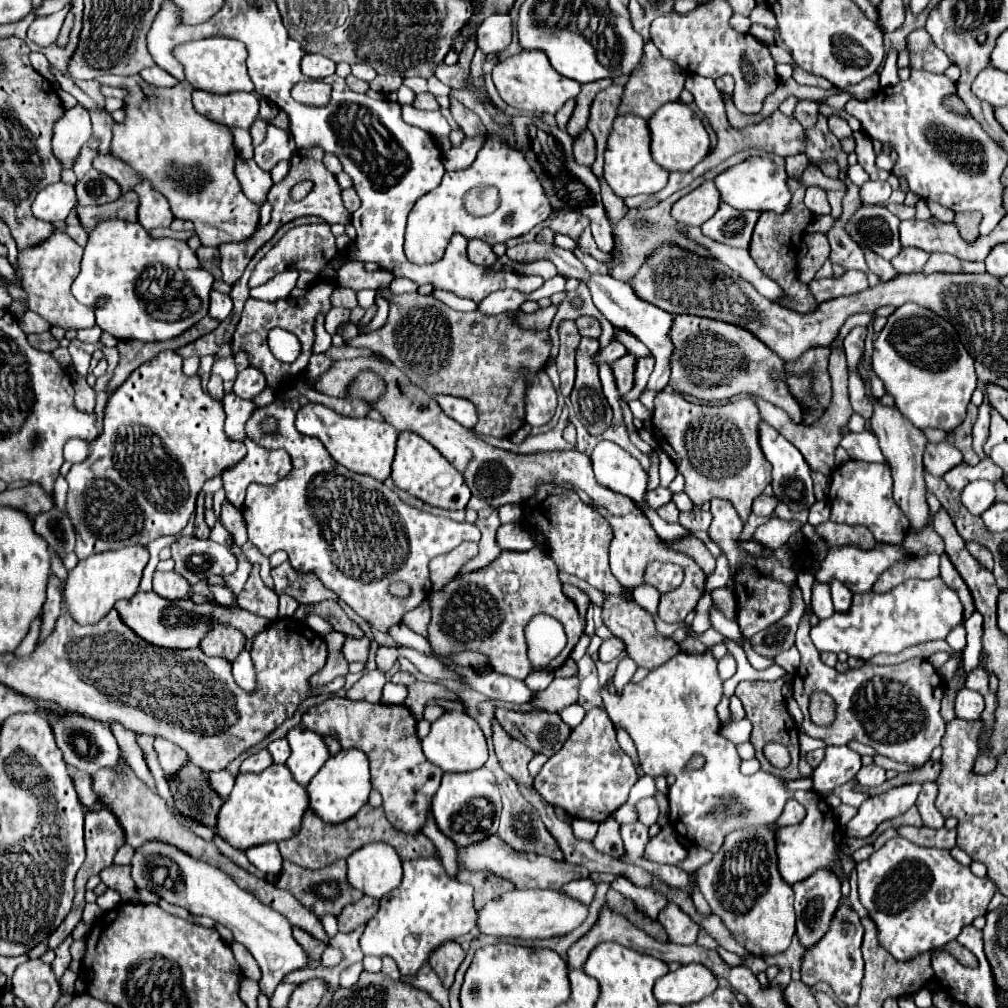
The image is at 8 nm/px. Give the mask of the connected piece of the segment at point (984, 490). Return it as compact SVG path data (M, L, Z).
M972 481L962 491L962 505L972 515L982 515L994 503L994 483Z

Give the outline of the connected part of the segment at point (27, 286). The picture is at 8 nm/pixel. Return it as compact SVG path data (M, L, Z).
M54 231L48 239L38 245L20 249L18 253L18 271L22 275L22 289L28 293L30 311L38 313L52 325L60 325L64 329L86 329L94 327L92 307L86 307L76 301L70 293L70 285L80 271L82 247L76 245L66 233Z

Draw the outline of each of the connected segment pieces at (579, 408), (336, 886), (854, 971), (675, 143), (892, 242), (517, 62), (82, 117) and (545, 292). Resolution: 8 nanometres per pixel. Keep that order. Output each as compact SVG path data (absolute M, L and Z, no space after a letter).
M582 337L576 352L576 385L570 393L576 417L592 435L610 427L612 409L602 393L598 366L591 359L600 349L596 339Z
M338 859L332 865L326 865L326 867L314 869L314 871L302 869L302 867L298 867L290 861L284 861L284 867L282 867L278 881L274 885L292 893L304 907L312 909L318 919L322 919L324 915L338 917L346 905L356 903L356 901L360 901L360 897L364 897L358 889L352 889L348 885L348 881L346 881L346 861L344 859Z
M840 903L830 921L826 935L816 945L812 945L812 949L804 949L802 965L800 965L802 981L806 985L826 981L832 987L838 1001L842 1001L846 1005L856 1005L858 995L860 995L860 983L864 977L864 961L862 961L862 953L860 953L862 935L864 935L864 927L860 923L858 913L850 905Z
M666 103L664 107L660 107L648 121L648 127L652 139L650 141L652 159L666 171L690 171L710 151L710 137L700 117L696 117L696 113L682 103Z
M860 207L850 223L848 233L860 247L868 247L884 259L894 259L900 255L902 245L898 239L898 217L888 213L886 207Z
M520 51L518 55L512 55L508 59L502 59L494 69L492 69L492 79L494 85L500 93L500 97L520 109L522 113L534 113L534 111L544 111L544 113L556 113L568 99L578 97L580 93L580 83L568 77L562 77L552 69L548 63L548 57L540 51Z
M82 105L68 109L62 119L54 123L52 149L62 169L72 169L76 165L80 149L90 139L90 135L90 117Z
M556 275L556 277L548 279L538 291L530 293L528 299L530 299L530 301L538 301L538 299L542 299L542 297L550 297L550 295L554 295L554 293L558 293L558 291L564 291L564 285L566 285L566 277Z

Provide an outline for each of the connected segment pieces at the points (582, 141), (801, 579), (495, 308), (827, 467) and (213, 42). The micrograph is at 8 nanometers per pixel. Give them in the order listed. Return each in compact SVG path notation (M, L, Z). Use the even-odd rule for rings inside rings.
M584 129L574 139L574 157L580 165L586 165L586 167L590 167L596 161L596 141L594 141L590 129Z
M803 570L797 574L797 584L801 589L802 596L806 604L810 603L812 595L812 585L814 581L814 575L808 573L808 571Z
M496 291L496 293L490 293L478 305L478 311L484 313L484 315L498 315L498 313L506 313L506 311L518 311L524 301L526 301L524 293L516 293L516 291Z
M838 351L830 353L828 373L832 384L832 401L830 407L822 413L820 421L816 421L814 425L802 425L802 423L794 423L788 413L784 413L782 409L778 409L772 403L766 403L764 399L754 397L754 401L760 407L760 415L762 419L772 425L780 435L784 435L806 459L806 463L810 465L812 471L820 471L824 475L830 475L834 469L834 449L840 445L840 439L846 435L846 421L852 415L852 405L850 405L850 395L848 395L848 371L846 371L846 357Z
M208 37L200 41L188 41L178 45L172 55L182 63L186 81L192 83L194 89L216 93L216 95L226 95L226 93L236 93L236 91L246 91L254 93L254 85L246 73L246 47L228 37Z

